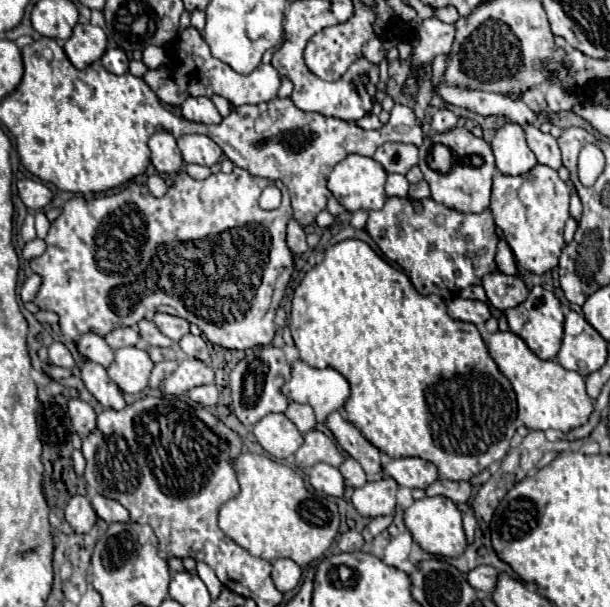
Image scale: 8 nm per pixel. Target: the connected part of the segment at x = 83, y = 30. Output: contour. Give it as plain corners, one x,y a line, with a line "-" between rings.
77,24
73,28
71,38
65,42
63,50
75,68
87,68
95,60
99,60
105,52
105,32
93,24

